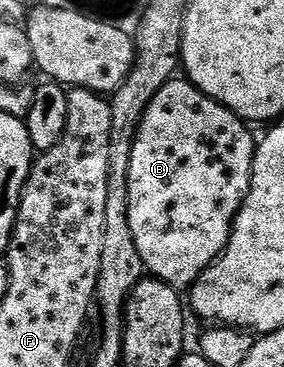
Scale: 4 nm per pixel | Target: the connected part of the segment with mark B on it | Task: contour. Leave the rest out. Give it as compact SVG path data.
M185 77L171 79L164 85L164 89L160 89L160 93L156 93L156 97L152 97L134 138L132 165L128 165L128 225L132 225L132 237L136 240L136 249L140 249L140 257L144 261L147 272L153 278L164 281L169 287L189 289L222 256L222 250L226 248L230 240L230 230L234 227L234 218L246 200L246 194L252 181L256 135L253 135L249 129L251 130L240 116L232 113L214 99L209 99L200 88L195 87Z

